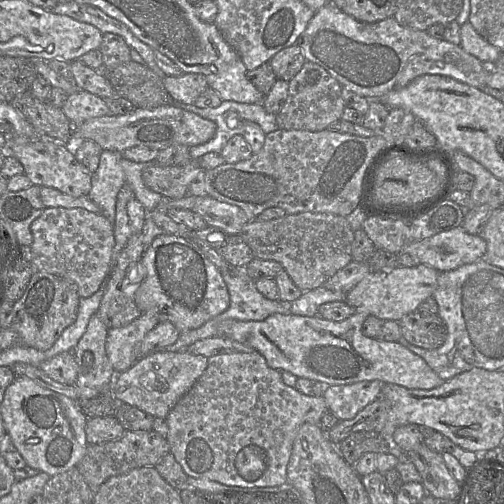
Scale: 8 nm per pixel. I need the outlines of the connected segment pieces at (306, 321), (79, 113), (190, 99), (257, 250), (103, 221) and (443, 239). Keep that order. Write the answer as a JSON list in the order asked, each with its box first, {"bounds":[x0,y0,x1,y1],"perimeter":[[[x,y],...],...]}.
[{"bounds":[216,311,445,390],"perimeter":[[[355,311],[341,322],[292,313],[275,313],[262,321],[226,319],[219,324],[216,337],[227,337],[253,348],[275,370],[287,371],[298,378],[319,381],[329,386],[380,381],[407,389],[431,390],[445,382],[425,360],[401,343],[363,335],[362,324],[369,315],[367,311]]]},{"bounds":[62,90,110,126],"perimeter":[[[85,90],[69,94],[62,110],[73,126],[91,118],[110,115],[107,100]]]},{"bounds":[163,73,208,105],"perimeter":[[[182,73],[180,76],[165,76],[163,85],[172,103],[191,105],[207,88],[208,83],[202,74]]]},{"bounds":[239,212,354,292],"perimeter":[[[301,212],[269,221],[250,220],[239,234],[255,258],[279,262],[294,284],[306,292],[321,287],[352,261],[354,232],[344,216]]]},{"bounds":[30,208,115,298],"perimeter":[[[44,208],[30,230],[30,261],[35,271],[45,271],[73,282],[80,298],[90,297],[98,291],[108,272],[115,245],[113,225],[106,217],[83,208]]]},{"bounds":[401,226,487,272],"perimeter":[[[462,226],[413,242],[401,251],[439,272],[484,259],[486,252],[487,244],[483,237],[469,234]]]}]

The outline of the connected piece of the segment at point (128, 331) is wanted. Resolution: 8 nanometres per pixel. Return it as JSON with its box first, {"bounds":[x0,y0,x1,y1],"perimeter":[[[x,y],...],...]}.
{"bounds":[106,308,158,372],"perimeter":[[[152,308],[128,325],[108,330],[106,353],[116,372],[128,370],[139,359],[139,343],[157,324],[158,313]]]}

